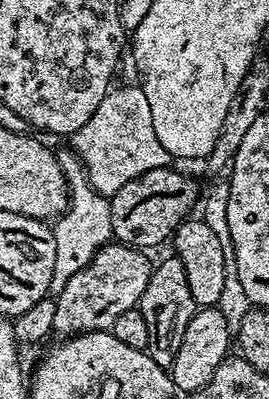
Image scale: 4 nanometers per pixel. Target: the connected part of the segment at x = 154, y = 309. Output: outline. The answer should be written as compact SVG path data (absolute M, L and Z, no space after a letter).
M177 258L163 260L151 269L149 286L145 286L145 294L141 294L137 305L139 313L145 317L149 329L149 346L147 353L157 366L171 369L173 358L177 358L177 349L181 346L181 337L185 334L185 326L189 326L189 318L197 310L193 294L189 294L189 281L185 279L185 266Z

